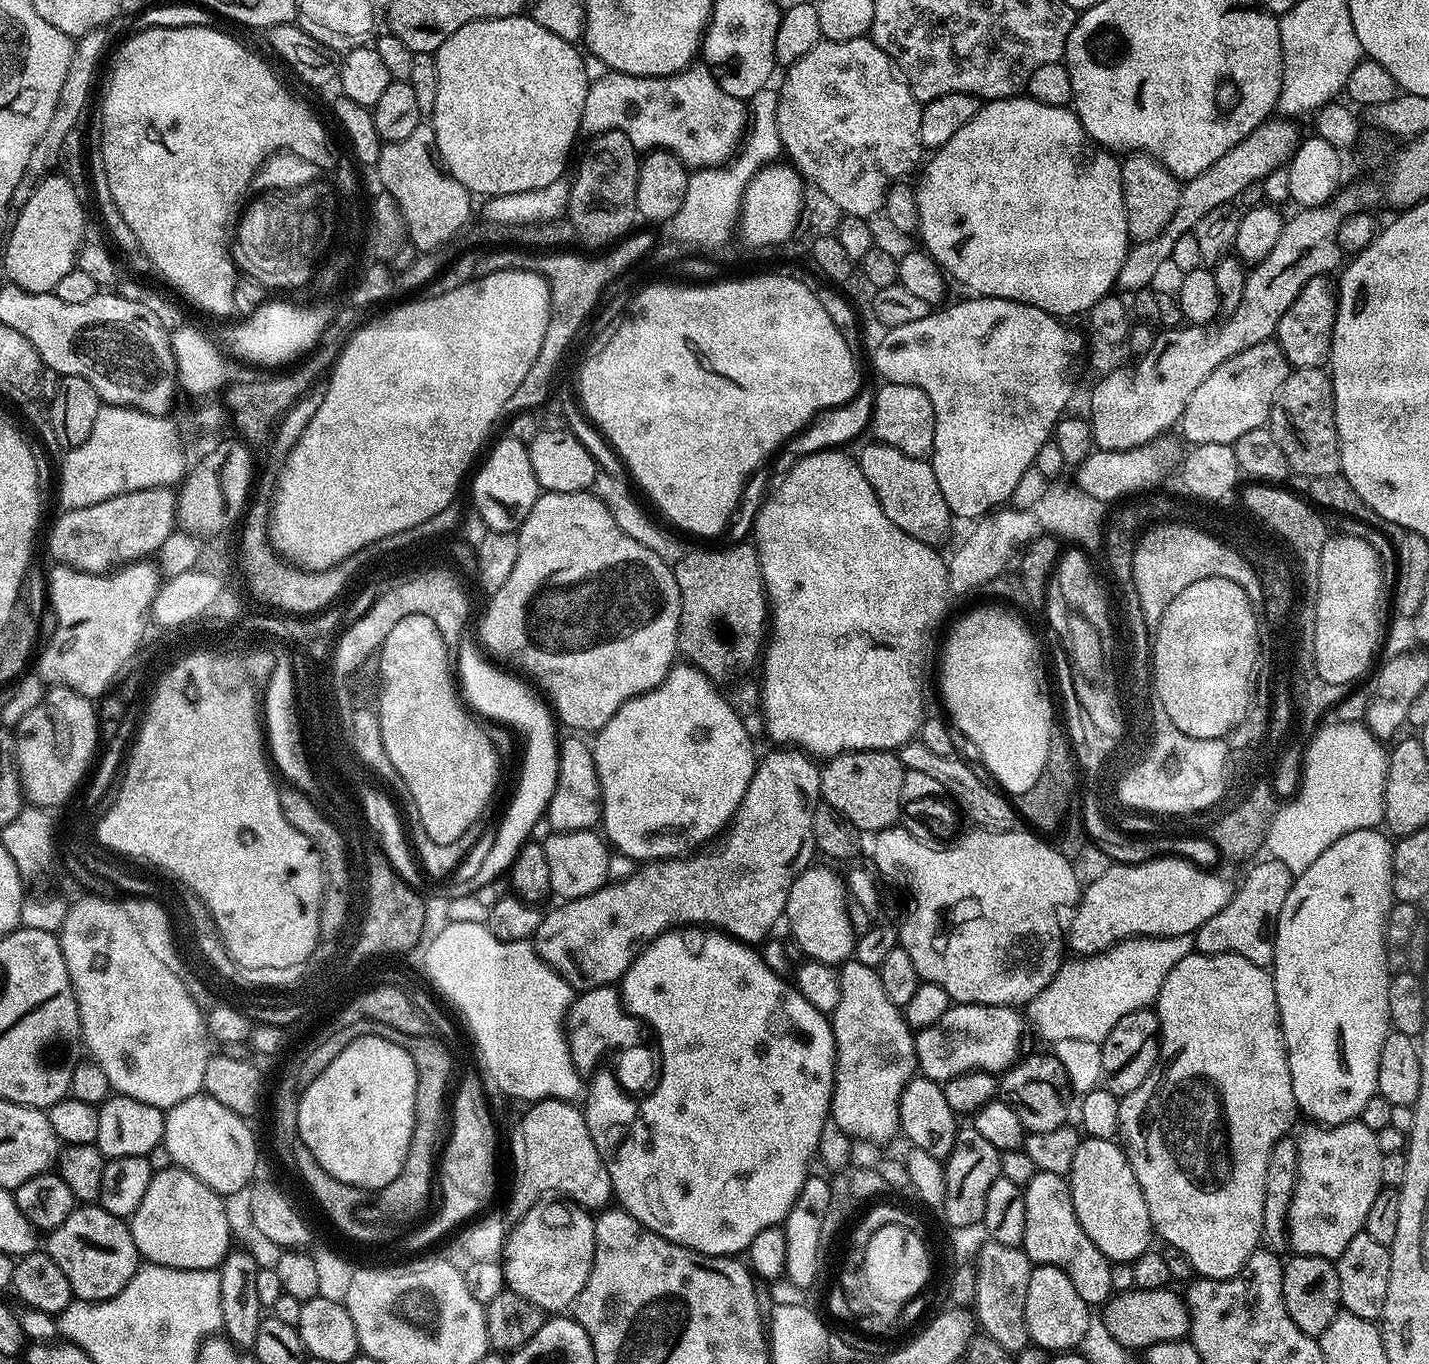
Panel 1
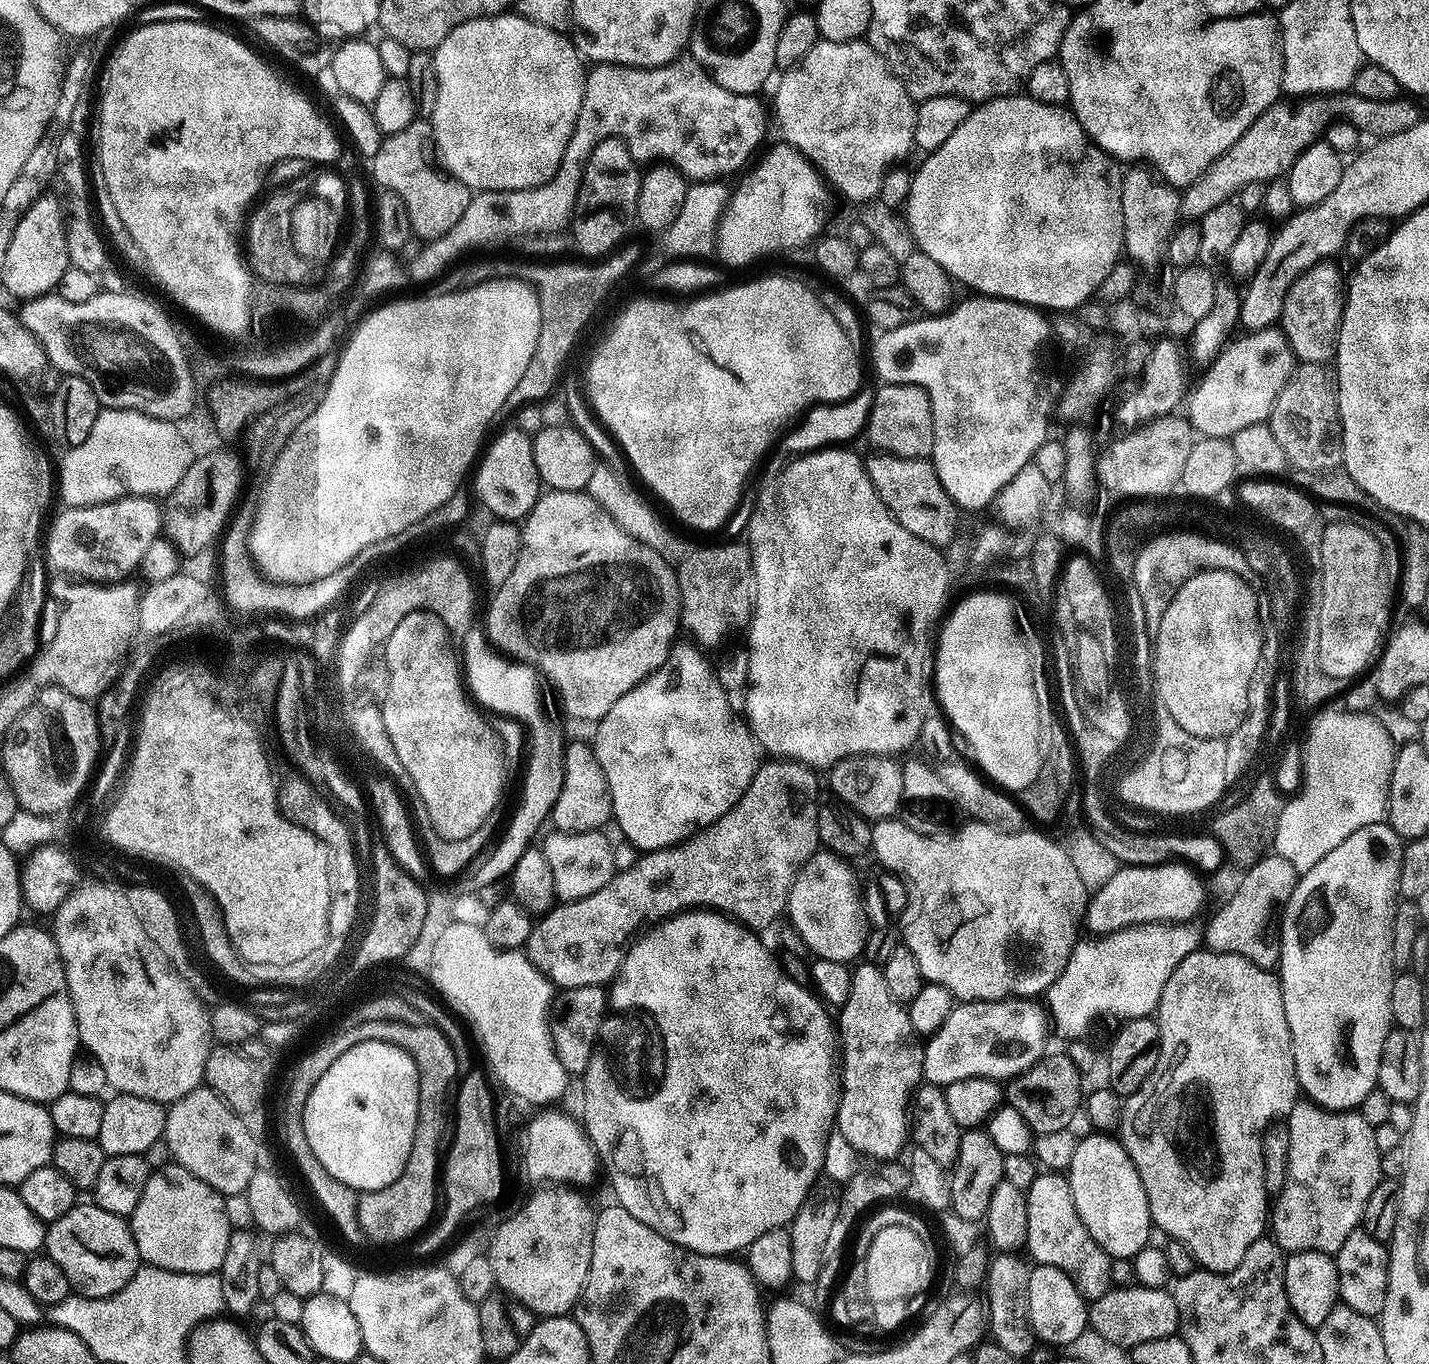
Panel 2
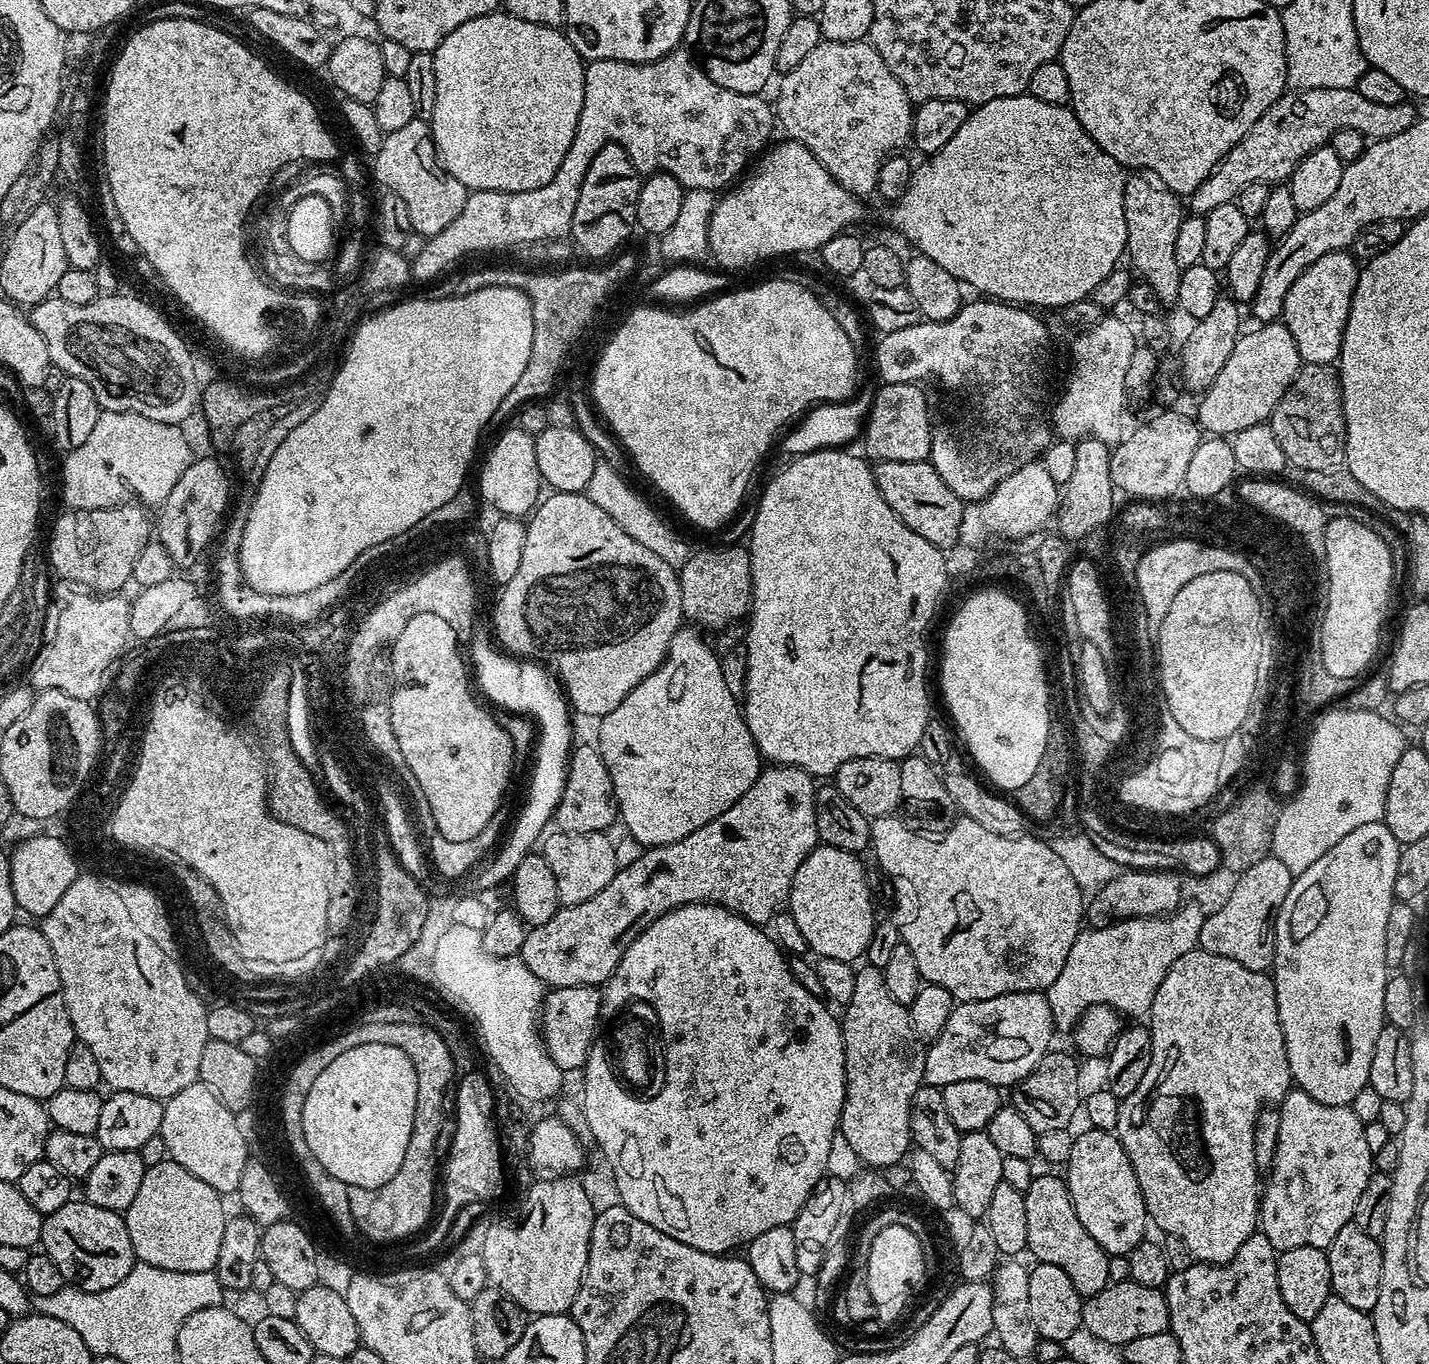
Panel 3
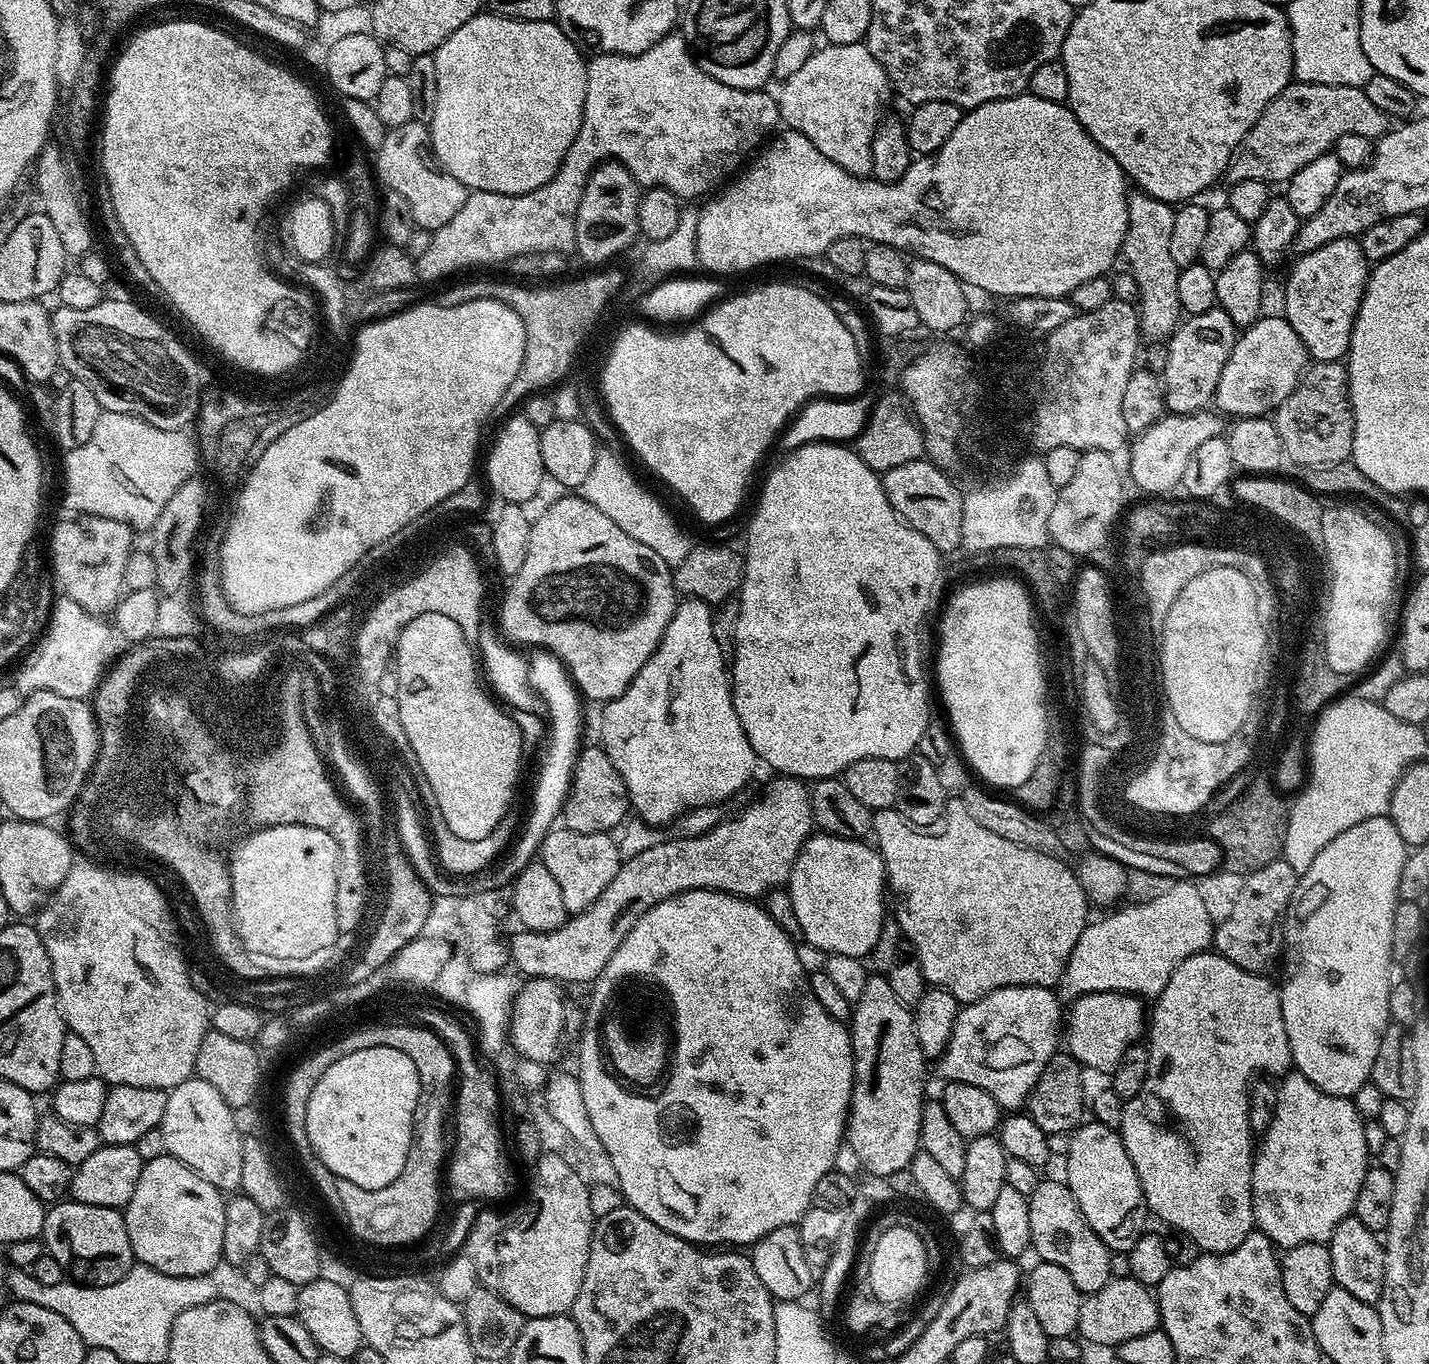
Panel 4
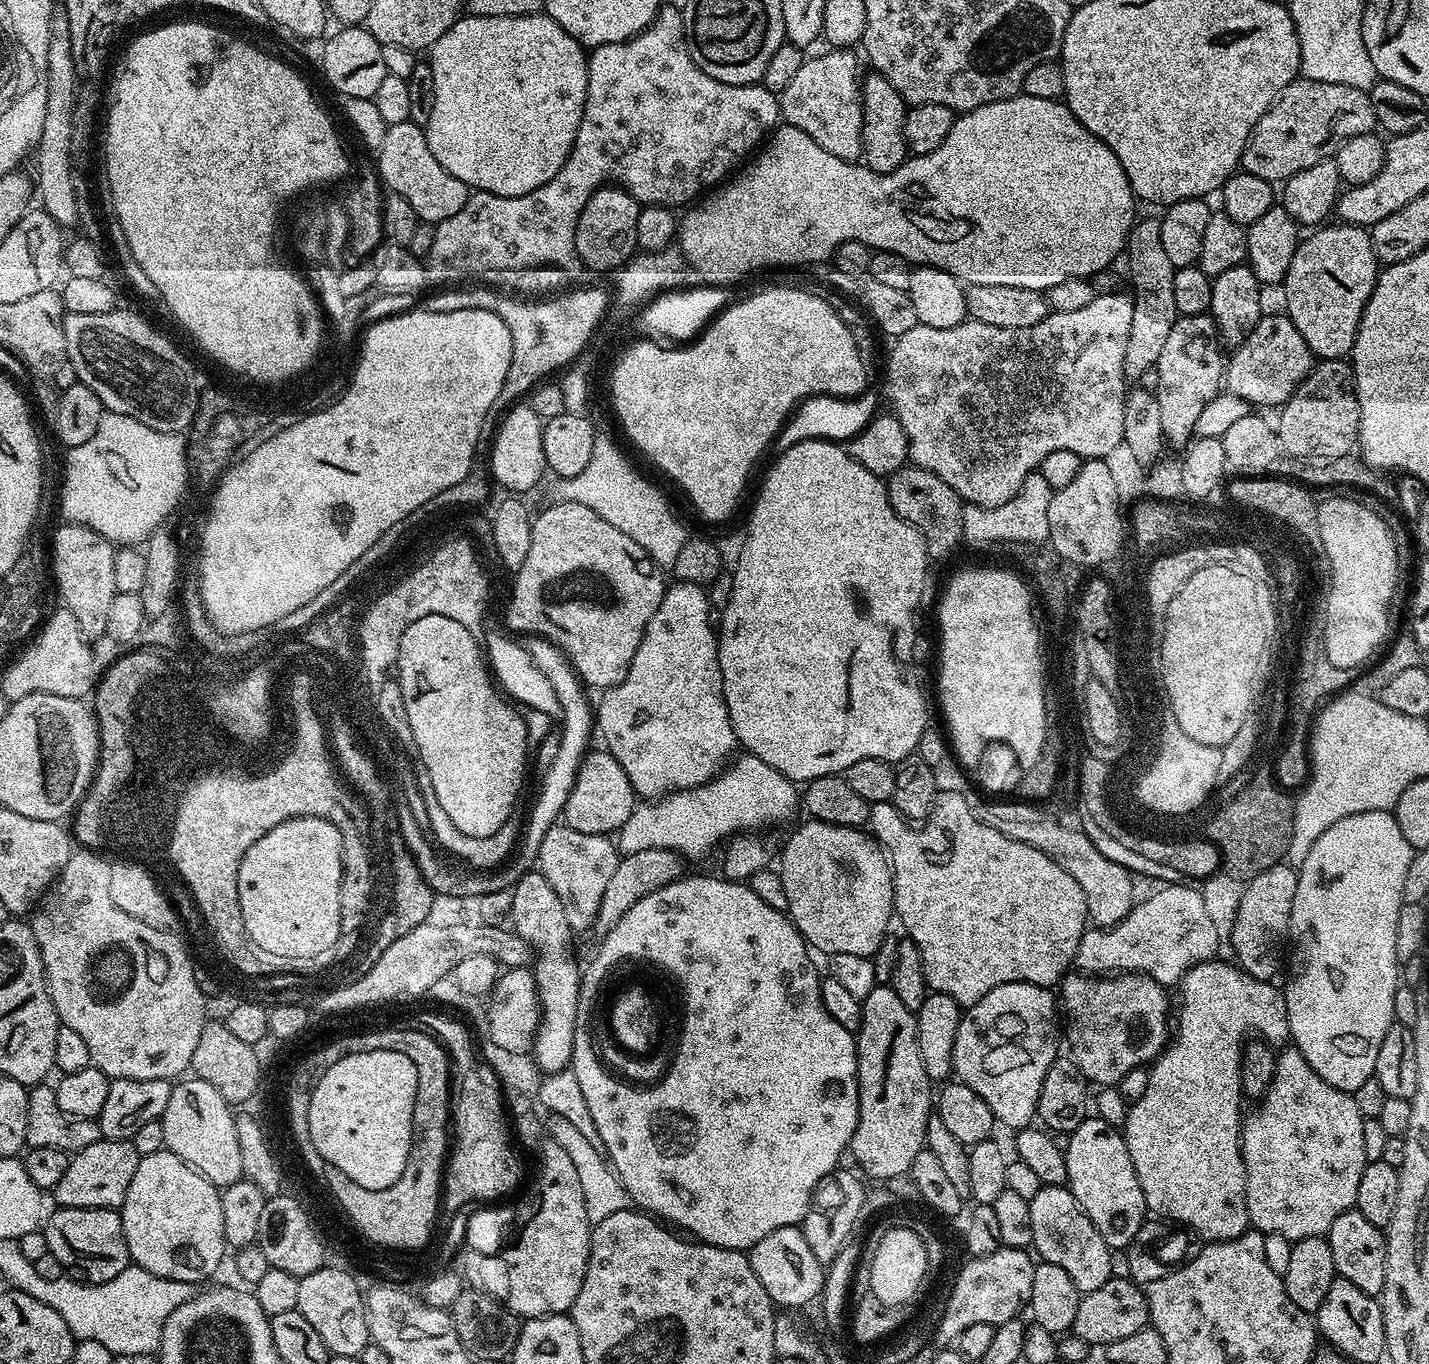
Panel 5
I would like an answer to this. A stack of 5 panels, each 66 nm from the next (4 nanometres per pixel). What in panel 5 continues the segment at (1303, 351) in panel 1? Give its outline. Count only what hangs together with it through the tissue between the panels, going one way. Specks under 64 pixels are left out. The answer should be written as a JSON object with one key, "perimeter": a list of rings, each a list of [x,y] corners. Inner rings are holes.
{"perimeter":[[[1343,222],[1325,223],[1313,236],[1305,235],[1282,285],[1286,315],[1320,360],[1338,360],[1352,351],[1366,302],[1376,285],[1378,261],[1367,227]]]}

